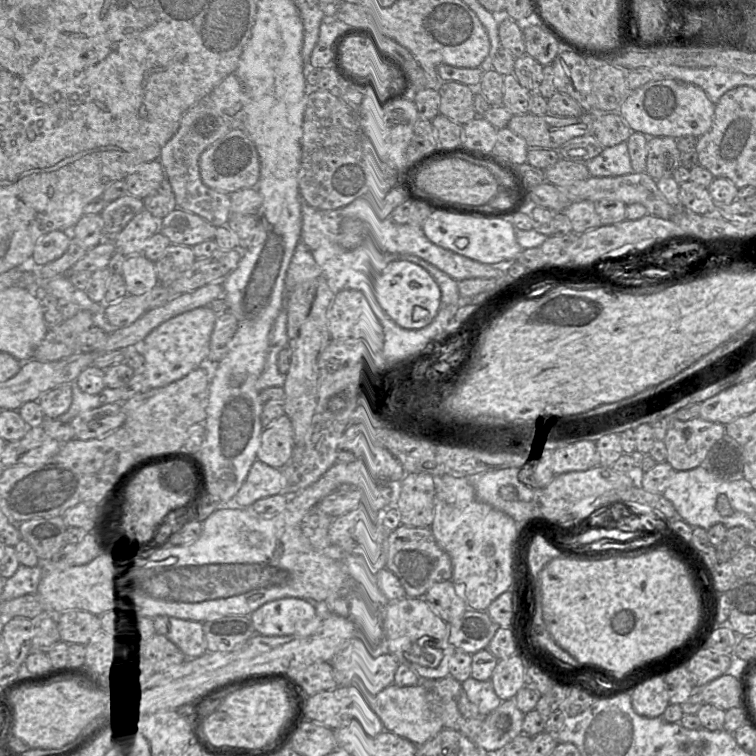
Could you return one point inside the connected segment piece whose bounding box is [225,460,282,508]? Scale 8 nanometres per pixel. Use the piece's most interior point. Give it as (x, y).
(263, 480)

